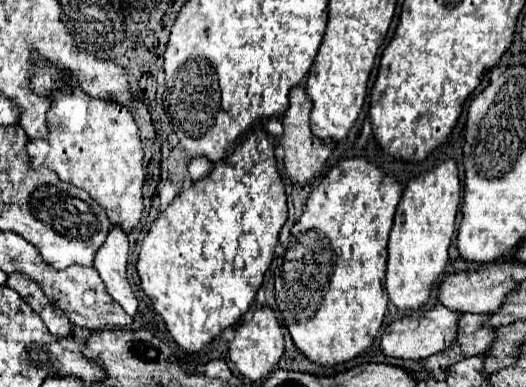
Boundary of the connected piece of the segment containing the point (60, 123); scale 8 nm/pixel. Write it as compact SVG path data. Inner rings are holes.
M35 49L31 51L29 59L29 87L37 95L51 101L51 109L47 111L47 137L29 139L27 143L29 167L47 167L55 171L59 179L87 191L101 207L105 207L111 223L121 225L123 231L129 233L141 219L141 187L145 181L143 149L133 115L117 101L87 95L73 73L67 73L67 69L57 69Z

